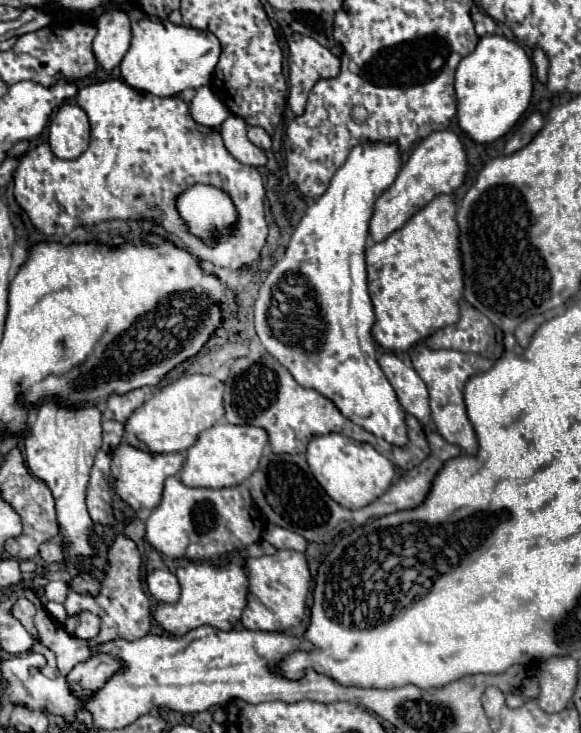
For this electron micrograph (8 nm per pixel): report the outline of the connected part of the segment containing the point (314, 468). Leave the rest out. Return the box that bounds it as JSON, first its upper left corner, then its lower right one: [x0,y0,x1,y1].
[307,433,393,509]

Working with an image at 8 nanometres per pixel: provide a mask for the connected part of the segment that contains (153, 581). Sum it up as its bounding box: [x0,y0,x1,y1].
[147,569,179,603]

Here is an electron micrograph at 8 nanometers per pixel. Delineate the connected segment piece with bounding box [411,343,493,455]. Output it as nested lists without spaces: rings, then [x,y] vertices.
[[[423,343],[413,347],[411,351],[411,361],[413,369],[419,373],[419,377],[425,381],[429,389],[429,399],[431,399],[431,419],[435,423],[435,429],[443,435],[445,441],[459,445],[467,455],[477,453],[477,437],[473,431],[473,425],[467,417],[465,411],[465,401],[463,401],[463,389],[469,377],[483,373],[493,367],[493,361],[473,355],[473,353],[461,353],[461,351],[451,351],[451,349],[439,349],[431,351]]]

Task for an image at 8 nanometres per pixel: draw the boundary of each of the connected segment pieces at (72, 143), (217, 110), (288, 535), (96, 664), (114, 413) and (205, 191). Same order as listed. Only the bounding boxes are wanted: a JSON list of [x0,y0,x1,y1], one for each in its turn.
[[49,103,89,159],[191,87,231,127],[262,524,307,553],[69,653,121,697],[105,389,145,423],[177,185,237,243]]

